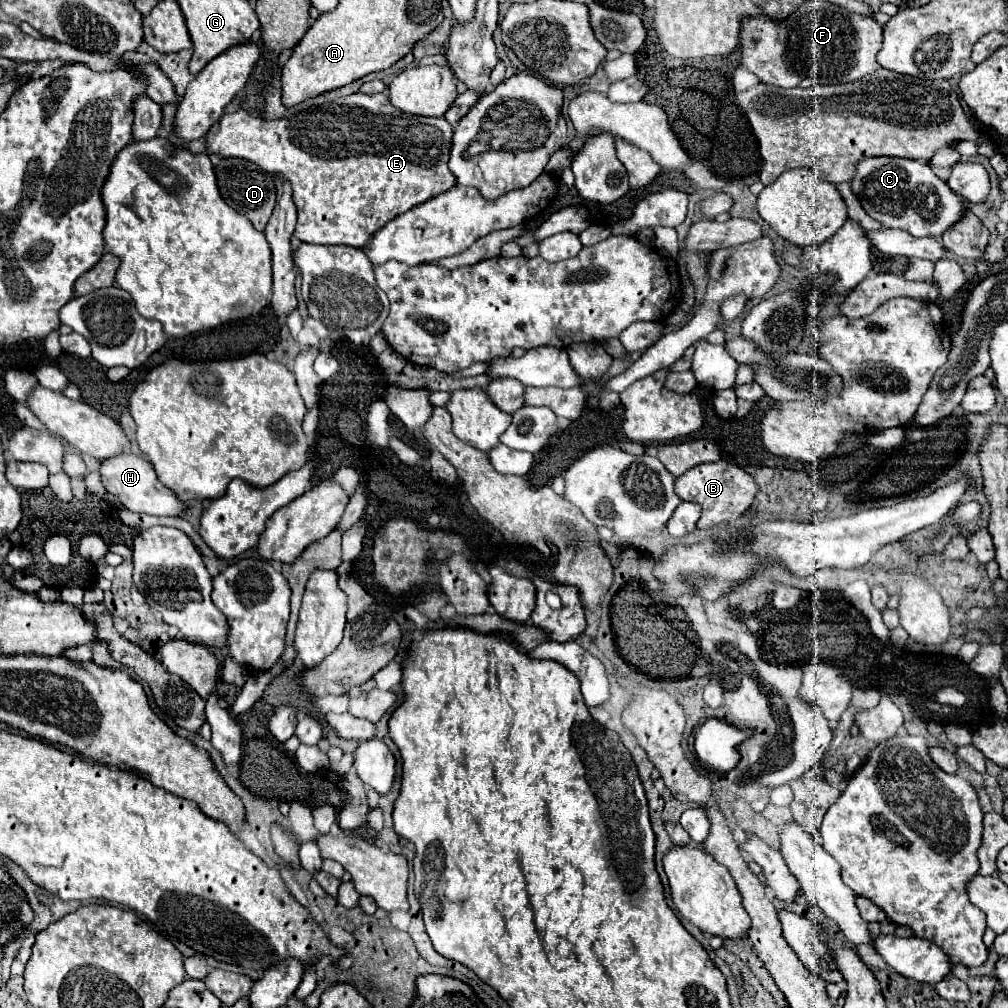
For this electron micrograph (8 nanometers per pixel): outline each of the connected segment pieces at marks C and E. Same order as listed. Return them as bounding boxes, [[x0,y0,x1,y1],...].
[[851,158,971,238],[207,92,457,248]]

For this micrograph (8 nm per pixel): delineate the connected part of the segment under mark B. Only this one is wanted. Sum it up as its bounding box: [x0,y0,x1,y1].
[675,460,759,530]

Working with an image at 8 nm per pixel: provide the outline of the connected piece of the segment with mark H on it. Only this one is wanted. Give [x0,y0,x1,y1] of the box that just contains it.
[99,454,189,518]

